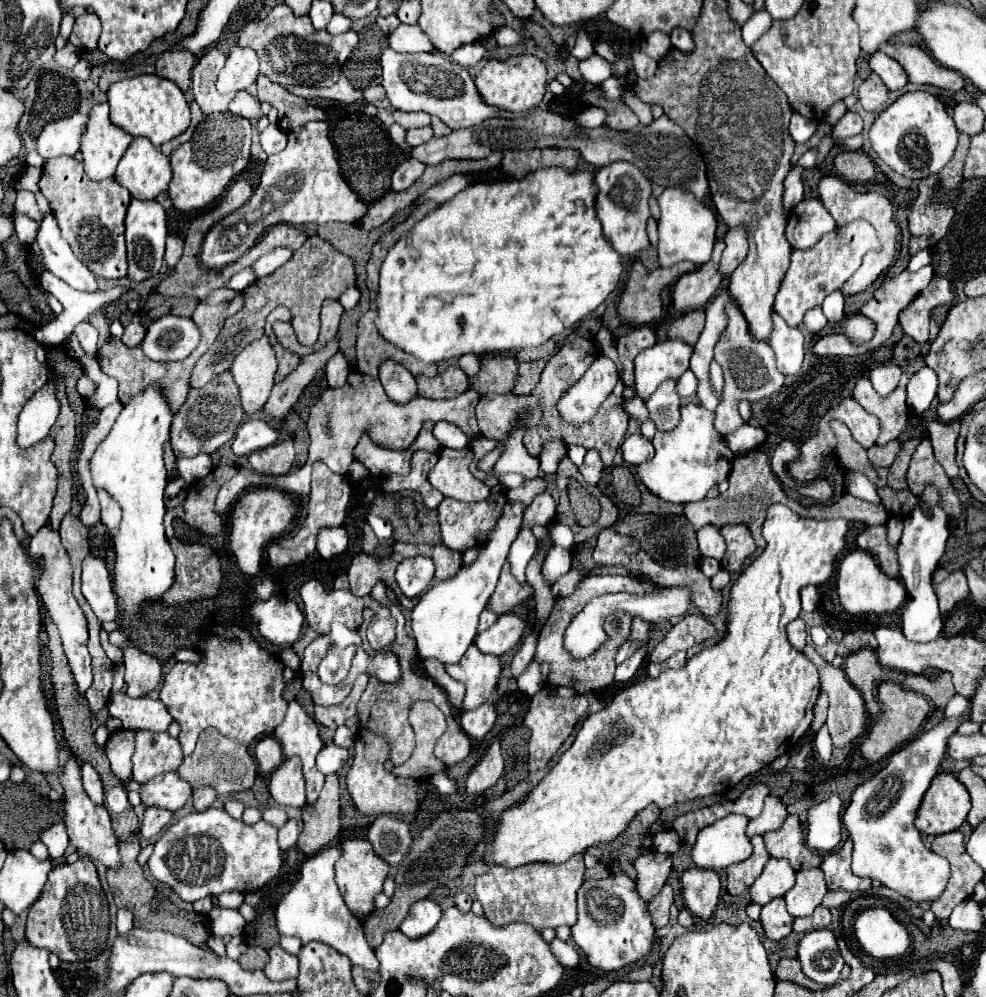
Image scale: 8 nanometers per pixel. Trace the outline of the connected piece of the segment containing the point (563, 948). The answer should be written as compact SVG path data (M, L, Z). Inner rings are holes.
M554 938L554 940L550 942L550 950L552 950L552 954L560 960L562 966L566 966L566 968L576 968L576 966L578 966L578 960L580 960L580 958L578 958L578 952L576 952L576 948L574 948L572 944Z

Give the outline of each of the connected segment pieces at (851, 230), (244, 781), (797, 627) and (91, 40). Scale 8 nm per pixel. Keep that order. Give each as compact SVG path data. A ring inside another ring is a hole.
M856 220L848 226L836 228L828 234L824 234L820 238L820 242L814 248L808 250L794 250L792 252L792 262L790 268L782 280L782 286L776 294L776 302L774 302L774 310L790 324L790 326L798 326L804 318L804 314L814 308L820 306L822 300L834 292L840 290L842 284L858 270L864 254L872 248L876 248L876 244L880 244L876 240L876 232L874 228L866 222L866 220Z
M208 728L200 734L198 744L190 756L184 758L182 766L178 768L178 774L192 784L192 788L198 786L214 786L220 796L232 796L236 792L252 788L256 780L256 762L250 754L250 748L246 744L240 744L238 740L232 740L214 728Z
M796 618L788 624L788 640L790 644L796 648L796 650L804 650L806 646L806 626L804 626L804 620L802 618Z
M86 12L84 16L76 18L74 30L70 34L70 42L80 50L96 50L98 38L100 38L100 20L96 14Z

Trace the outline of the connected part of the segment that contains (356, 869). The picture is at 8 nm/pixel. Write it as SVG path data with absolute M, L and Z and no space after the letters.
M352 838L342 844L342 856L336 862L334 870L336 870L336 884L344 896L350 912L358 920L366 920L370 916L370 912L374 912L372 898L382 892L384 878L388 876L388 864L384 860L380 860L380 856L376 856L372 844L366 838Z

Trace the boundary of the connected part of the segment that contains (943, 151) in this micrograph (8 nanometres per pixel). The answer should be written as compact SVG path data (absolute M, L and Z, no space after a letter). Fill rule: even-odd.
M906 92L890 104L872 124L870 142L874 152L898 174L920 180L940 172L952 158L958 144L958 130L944 104L928 92ZM904 140L904 154L902 154Z

